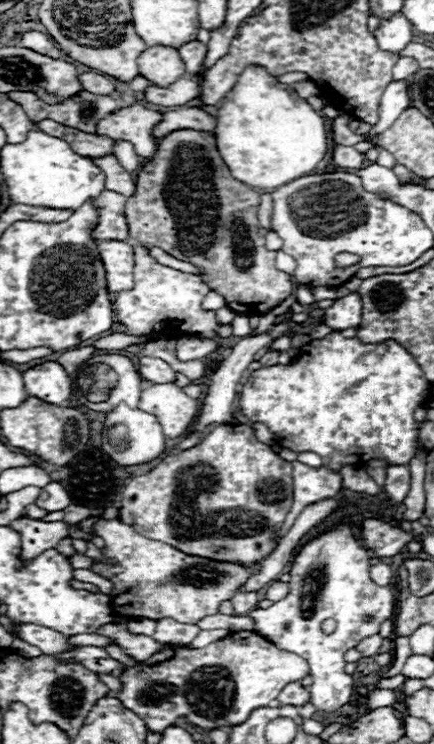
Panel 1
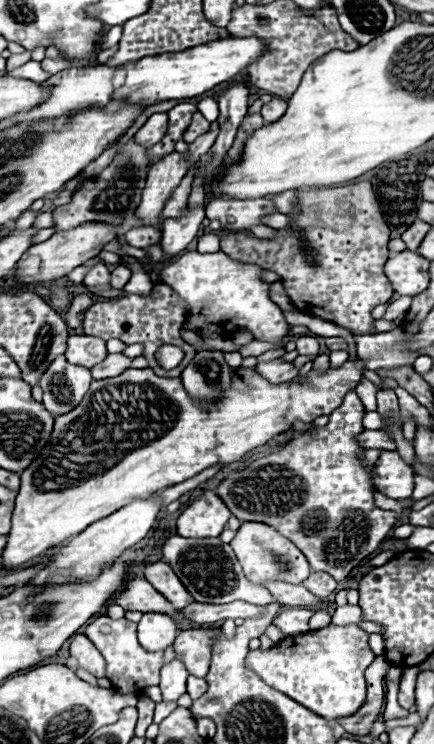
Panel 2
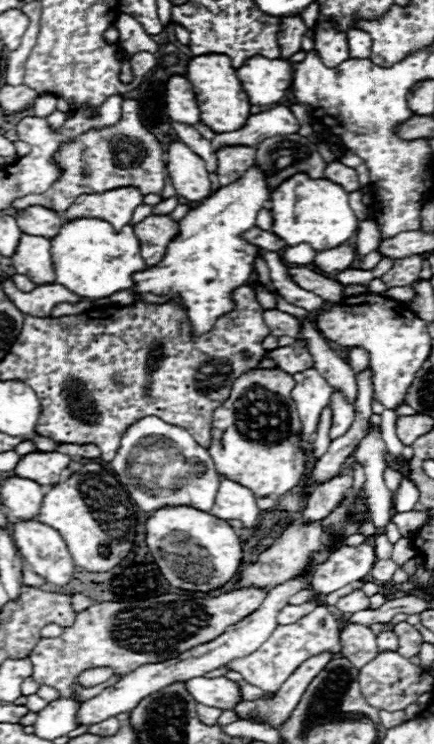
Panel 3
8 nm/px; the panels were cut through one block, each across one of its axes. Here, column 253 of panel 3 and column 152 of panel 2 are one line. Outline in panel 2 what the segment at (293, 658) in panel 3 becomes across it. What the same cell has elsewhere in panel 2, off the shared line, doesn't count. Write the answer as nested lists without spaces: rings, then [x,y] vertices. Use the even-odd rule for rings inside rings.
[[[108,616],[96,618],[92,624],[88,624],[86,632],[88,640],[100,650],[100,654],[106,658],[106,674],[112,682],[112,688],[122,694],[134,694],[136,690],[142,690],[144,686],[156,686],[160,678],[162,668],[162,652],[146,652],[138,644],[136,638],[136,624],[120,618],[112,620]]]

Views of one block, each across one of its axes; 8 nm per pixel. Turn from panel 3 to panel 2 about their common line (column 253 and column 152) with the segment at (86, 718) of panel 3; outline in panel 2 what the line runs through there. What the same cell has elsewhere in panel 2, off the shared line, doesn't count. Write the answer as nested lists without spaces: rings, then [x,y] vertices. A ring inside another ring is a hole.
[[[144,614],[138,622],[138,640],[148,652],[166,650],[178,634],[176,622],[166,614]]]

